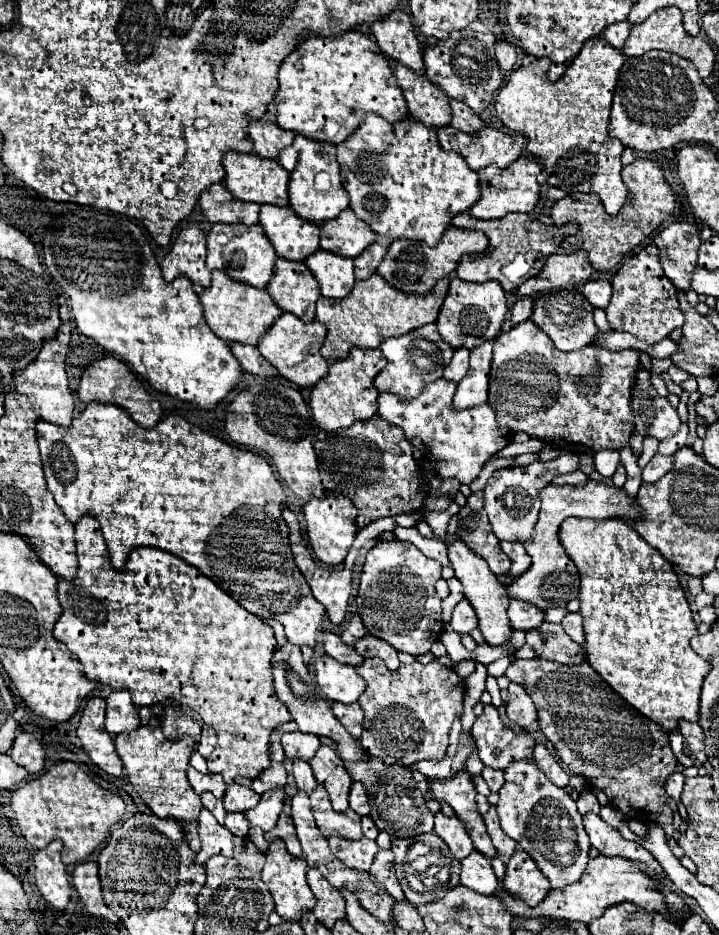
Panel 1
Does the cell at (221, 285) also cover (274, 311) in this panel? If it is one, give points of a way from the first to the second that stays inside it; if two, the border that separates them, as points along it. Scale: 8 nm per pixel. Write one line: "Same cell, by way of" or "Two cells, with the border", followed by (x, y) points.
Same cell, by way of (229, 299)

